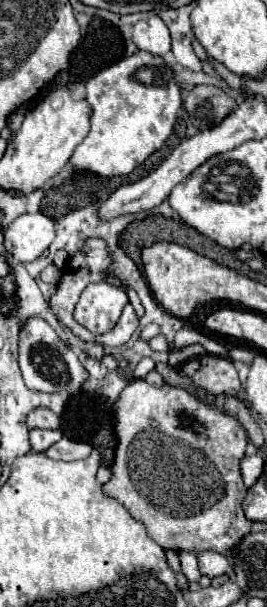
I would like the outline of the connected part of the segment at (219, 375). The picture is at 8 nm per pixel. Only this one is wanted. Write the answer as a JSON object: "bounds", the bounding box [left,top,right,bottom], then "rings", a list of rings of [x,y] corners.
{"bounds":[180,355,240,395],"rings":[[[202,355],[180,369],[182,375],[192,377],[198,387],[204,387],[208,393],[230,393],[230,395],[240,395],[240,381],[233,361],[228,361],[224,357],[212,357],[212,355]]]}

